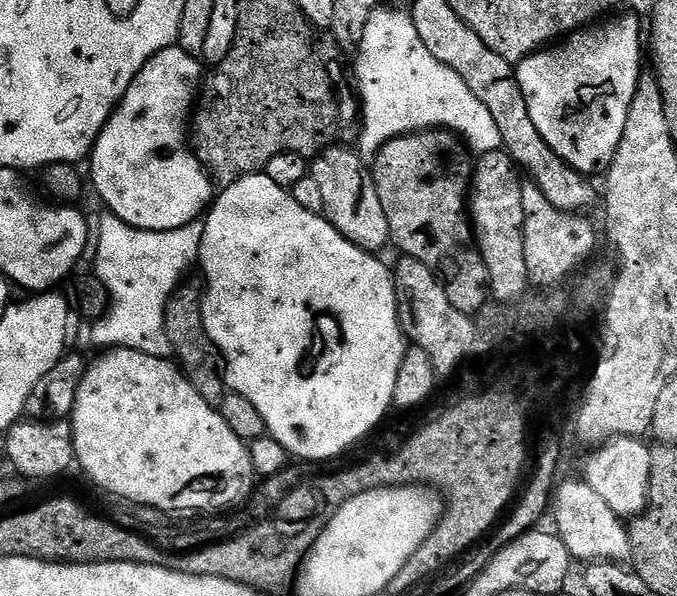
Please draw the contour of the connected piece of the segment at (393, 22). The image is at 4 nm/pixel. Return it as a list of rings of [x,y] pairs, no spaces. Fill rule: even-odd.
[[[392,8],[373,11],[362,45],[368,53],[368,68],[359,69],[356,76],[360,78],[358,88],[362,95],[362,114],[371,121],[371,127],[366,131],[368,136],[377,133],[378,141],[384,142],[425,128],[447,128],[463,138],[473,153],[497,151],[501,143],[499,120],[458,72],[432,56],[420,40],[415,23],[407,11],[395,12]]]

